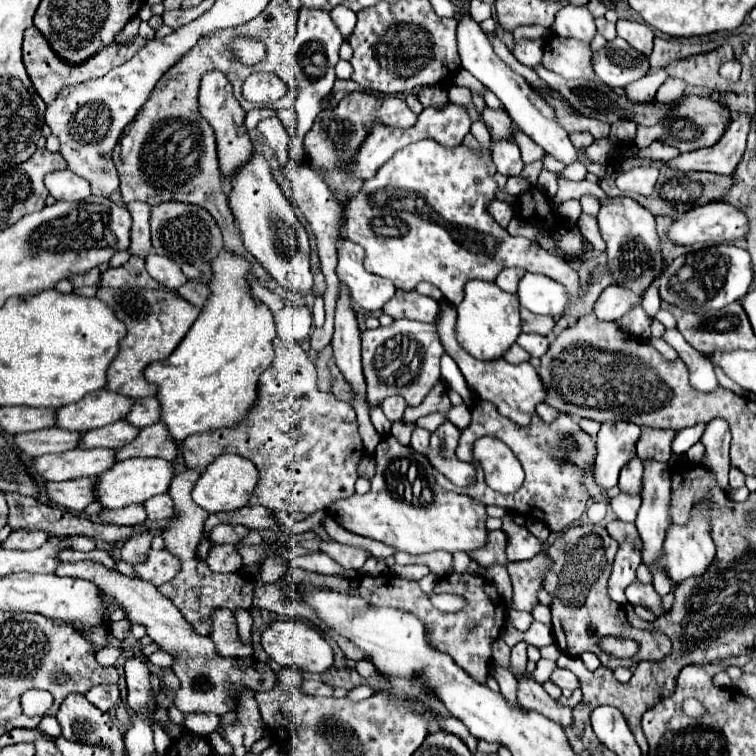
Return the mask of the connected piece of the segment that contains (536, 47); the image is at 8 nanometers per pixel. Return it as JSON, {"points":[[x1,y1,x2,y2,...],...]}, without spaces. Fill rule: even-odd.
{"points":[[519,40,513,46,513,56,529,68,535,68,541,64,541,54,543,54,541,40]]}

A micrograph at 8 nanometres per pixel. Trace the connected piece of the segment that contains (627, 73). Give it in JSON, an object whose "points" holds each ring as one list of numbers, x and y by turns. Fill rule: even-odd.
{"points":[[615,38,593,54,593,70,607,86,623,88,649,72,649,60,623,38]]}

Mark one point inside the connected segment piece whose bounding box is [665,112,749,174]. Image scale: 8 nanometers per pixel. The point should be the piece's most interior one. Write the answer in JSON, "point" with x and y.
{"point":[722,158]}

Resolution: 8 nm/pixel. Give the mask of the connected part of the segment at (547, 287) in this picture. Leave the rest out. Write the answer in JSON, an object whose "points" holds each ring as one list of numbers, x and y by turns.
{"points":[[525,274,517,290,521,306,533,314,561,316,567,304,567,290,557,280,543,274]]}

